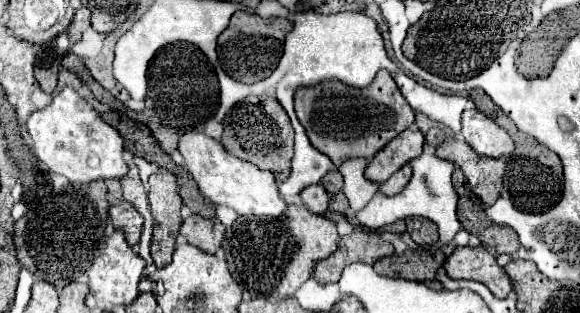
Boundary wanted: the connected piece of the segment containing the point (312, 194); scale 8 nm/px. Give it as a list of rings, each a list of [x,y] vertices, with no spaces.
[[[314,184],[314,186],[304,188],[300,192],[300,198],[302,198],[302,202],[306,204],[306,208],[310,212],[322,214],[322,212],[328,210],[328,192],[320,184]]]

